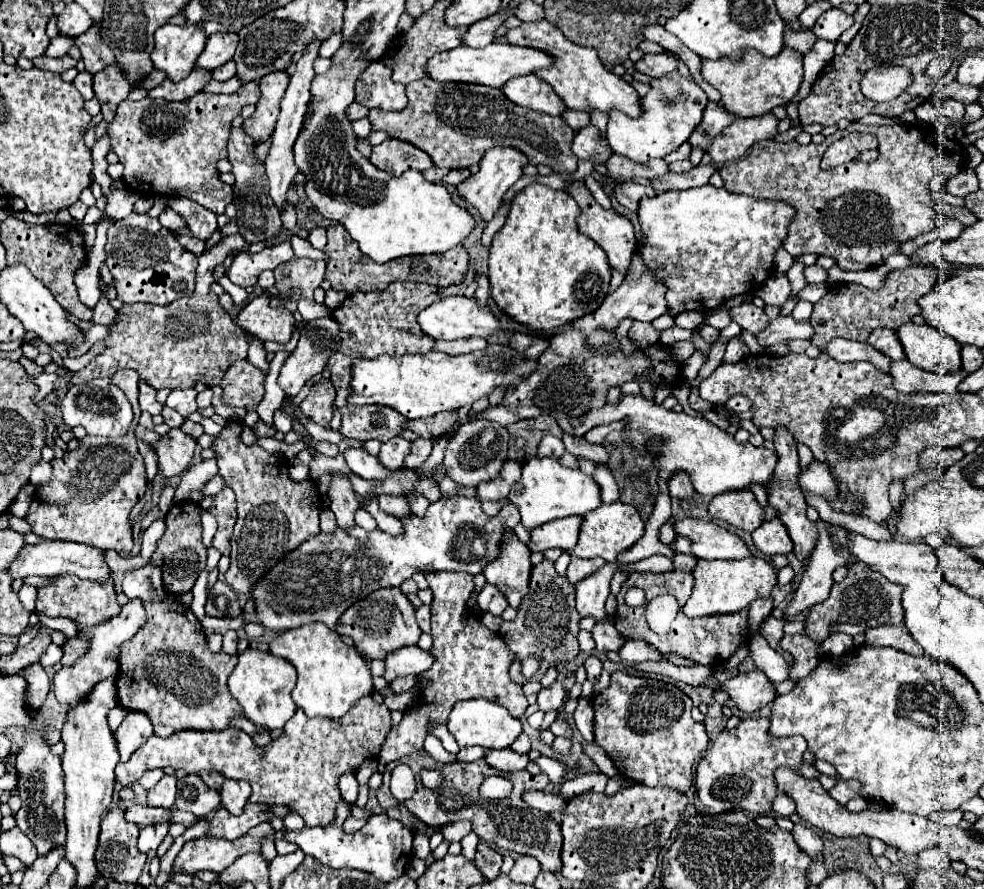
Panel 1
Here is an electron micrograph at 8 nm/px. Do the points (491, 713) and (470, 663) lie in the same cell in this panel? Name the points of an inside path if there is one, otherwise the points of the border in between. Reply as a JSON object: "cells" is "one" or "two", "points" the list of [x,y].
{"cells":"two","points":[[447,725],[450,713],[458,701],[477,698],[493,701],[505,707],[512,717],[518,718]]}

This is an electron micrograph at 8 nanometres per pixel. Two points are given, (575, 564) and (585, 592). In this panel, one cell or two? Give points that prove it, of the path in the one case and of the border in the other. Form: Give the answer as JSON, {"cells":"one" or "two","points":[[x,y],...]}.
{"cells":"two","points":[[575,586],[576,583],[583,581],[586,577],[589,577],[590,575],[597,573],[600,568],[606,565],[607,562]]}

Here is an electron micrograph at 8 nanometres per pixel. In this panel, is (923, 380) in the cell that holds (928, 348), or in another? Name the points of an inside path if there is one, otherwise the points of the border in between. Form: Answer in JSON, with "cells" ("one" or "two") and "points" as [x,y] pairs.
{"cells":"two","points":[[905,358],[912,365],[924,369],[924,371],[936,373],[936,375],[944,376],[948,373],[958,372],[962,368]]}

